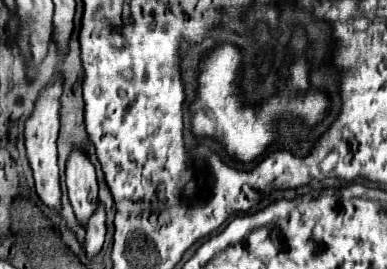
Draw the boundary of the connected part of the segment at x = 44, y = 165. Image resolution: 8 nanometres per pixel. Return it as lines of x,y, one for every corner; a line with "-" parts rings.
63,78
55,80
53,84
49,84
41,96
39,102
35,104
35,112
31,114
31,118
25,124
25,146
27,146
27,158
33,170
33,178
35,178
35,188
39,194
39,200
59,212
61,210
61,188
59,188
59,168
57,168
57,132
59,132
59,96
61,96
61,86
63,86

